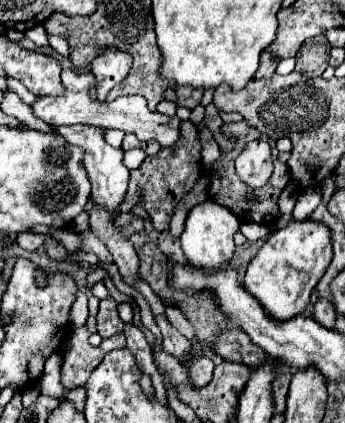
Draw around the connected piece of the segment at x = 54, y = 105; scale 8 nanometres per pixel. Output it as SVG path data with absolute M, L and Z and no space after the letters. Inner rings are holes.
M75 66L63 70L61 74L65 94L63 96L39 96L31 110L37 118L47 124L65 126L65 124L93 124L103 128L119 128L123 132L135 132L139 140L157 140L161 146L173 146L181 138L181 118L167 116L161 112L149 112L147 100L143 96L121 96L113 102L91 100L89 90L93 86L93 74L75 74ZM85 88L85 90L83 90Z

